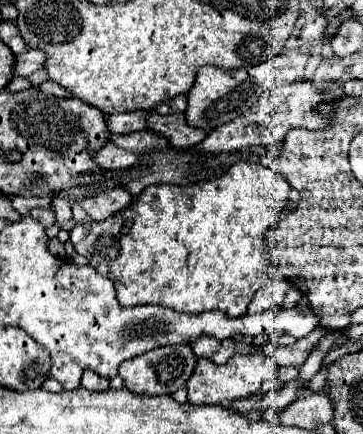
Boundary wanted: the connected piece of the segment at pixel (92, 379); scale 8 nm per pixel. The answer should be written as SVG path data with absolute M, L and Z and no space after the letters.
M86 371L84 377L82 377L82 387L92 389L92 391L104 391L104 389L110 387L110 379L100 377L100 375L92 373L92 371Z

